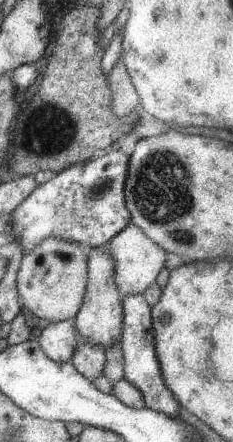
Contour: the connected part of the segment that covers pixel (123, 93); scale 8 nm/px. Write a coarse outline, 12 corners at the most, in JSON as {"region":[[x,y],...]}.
{"region":[[121,59],[109,71],[111,111],[138,110],[139,97]]}

